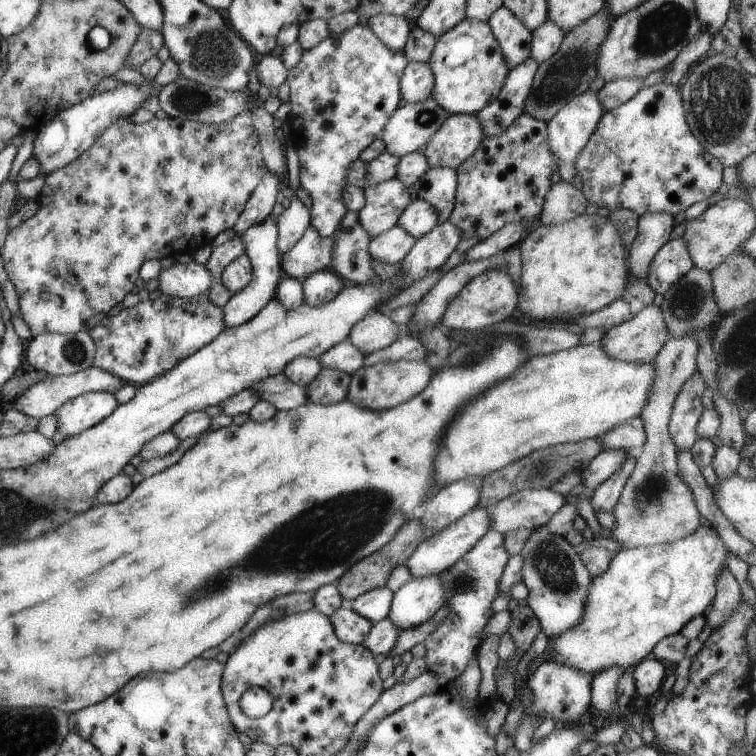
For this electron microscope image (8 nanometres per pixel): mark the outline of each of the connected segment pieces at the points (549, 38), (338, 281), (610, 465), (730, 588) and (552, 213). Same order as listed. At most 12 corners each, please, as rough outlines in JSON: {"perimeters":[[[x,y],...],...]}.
{"perimeters":[[[550,19],[533,30],[530,57],[554,56],[565,32]],[[330,270],[302,281],[304,303],[321,307],[333,301],[346,281]],[[624,449],[601,450],[580,472],[583,489],[595,489],[629,455]],[[722,567],[705,620],[717,629],[742,601],[740,583]],[[554,183],[539,224],[557,225],[585,214],[583,190]]]}

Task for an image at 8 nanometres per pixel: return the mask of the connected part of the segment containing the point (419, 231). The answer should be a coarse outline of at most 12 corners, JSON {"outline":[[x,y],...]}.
{"outline":[[417,198],[397,225],[419,239],[439,223],[429,202]]}

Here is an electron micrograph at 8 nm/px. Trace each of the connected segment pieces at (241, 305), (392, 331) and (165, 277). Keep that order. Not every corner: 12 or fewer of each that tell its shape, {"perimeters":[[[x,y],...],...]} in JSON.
{"perimeters":[[[277,218],[240,238],[252,280],[223,306],[227,327],[252,320],[284,278]],[[372,312],[348,339],[362,354],[390,346],[400,326],[389,314]],[[175,262],[159,274],[159,294],[194,298],[214,282],[206,265]]]}

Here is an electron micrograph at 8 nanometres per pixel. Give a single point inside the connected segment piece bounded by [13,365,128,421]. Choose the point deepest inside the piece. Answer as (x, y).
(44, 398)

